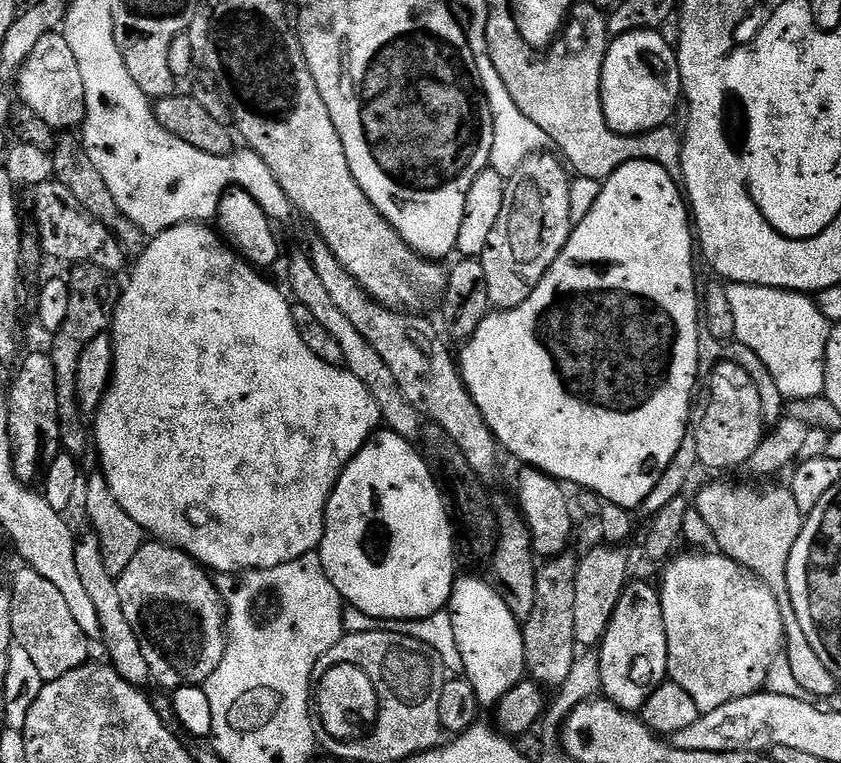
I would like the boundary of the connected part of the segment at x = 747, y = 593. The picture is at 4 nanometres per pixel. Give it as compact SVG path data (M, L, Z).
M712 554L694 555L698 556L680 556L678 558L676 556L668 564L673 563L665 570L664 581L658 584L658 591L660 605L662 606L664 629L666 630L666 642L668 643L668 680L673 684L682 686L682 690L686 690L686 694L690 694L690 698L694 698L694 706L698 706L700 712L709 712L710 710L718 710L718 706L726 706L726 702L734 702L734 698L746 698L750 694L759 692L767 685L768 671L772 661L782 652L784 623L774 594L770 594L767 586L754 573L743 568L741 564L735 564L732 559L723 554L715 554L716 556L708 556Z

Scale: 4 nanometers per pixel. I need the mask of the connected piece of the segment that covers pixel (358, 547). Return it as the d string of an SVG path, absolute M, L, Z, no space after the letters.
M384 431L373 432L372 437L362 446L360 453L344 468L339 482L336 483L336 489L328 497L326 514L324 515L324 537L318 551L330 582L334 582L340 597L351 607L372 616L376 620L421 620L427 616L433 616L435 612L445 611L449 600L452 599L452 586L458 579L458 571L456 572L458 552L454 547L454 529L451 520L448 519L448 511L444 505L442 494L426 466L424 457L420 455L417 445L413 441L411 444L406 437L399 436L396 432Z

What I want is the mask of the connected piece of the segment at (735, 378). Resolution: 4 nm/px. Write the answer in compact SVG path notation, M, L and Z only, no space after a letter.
M720 362L708 376L708 397L700 412L700 421L695 421L694 445L696 459L708 468L743 469L744 463L766 435L766 421L762 414L762 398L756 392L754 378L742 370L742 366Z

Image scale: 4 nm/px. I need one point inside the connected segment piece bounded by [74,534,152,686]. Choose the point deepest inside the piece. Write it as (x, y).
(125, 656)

